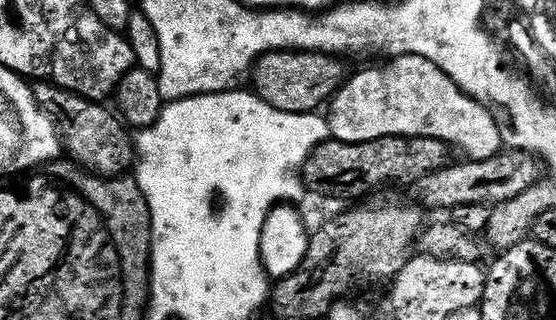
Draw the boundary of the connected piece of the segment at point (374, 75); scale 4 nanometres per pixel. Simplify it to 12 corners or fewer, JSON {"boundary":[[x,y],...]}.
{"boundary":[[399,55],[345,84],[345,142],[403,135],[503,150],[485,102],[433,59]]}

